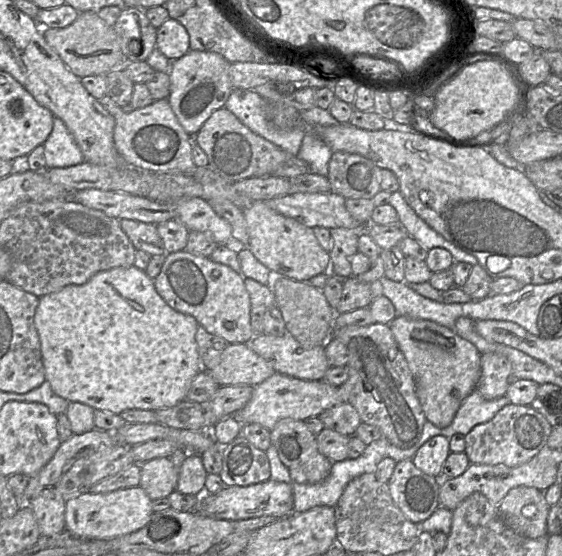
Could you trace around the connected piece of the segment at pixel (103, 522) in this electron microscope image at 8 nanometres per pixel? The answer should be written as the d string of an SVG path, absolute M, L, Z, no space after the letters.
M140 486L108 493L81 493L66 498L65 530L80 539L114 539L138 531L154 513L152 500Z

